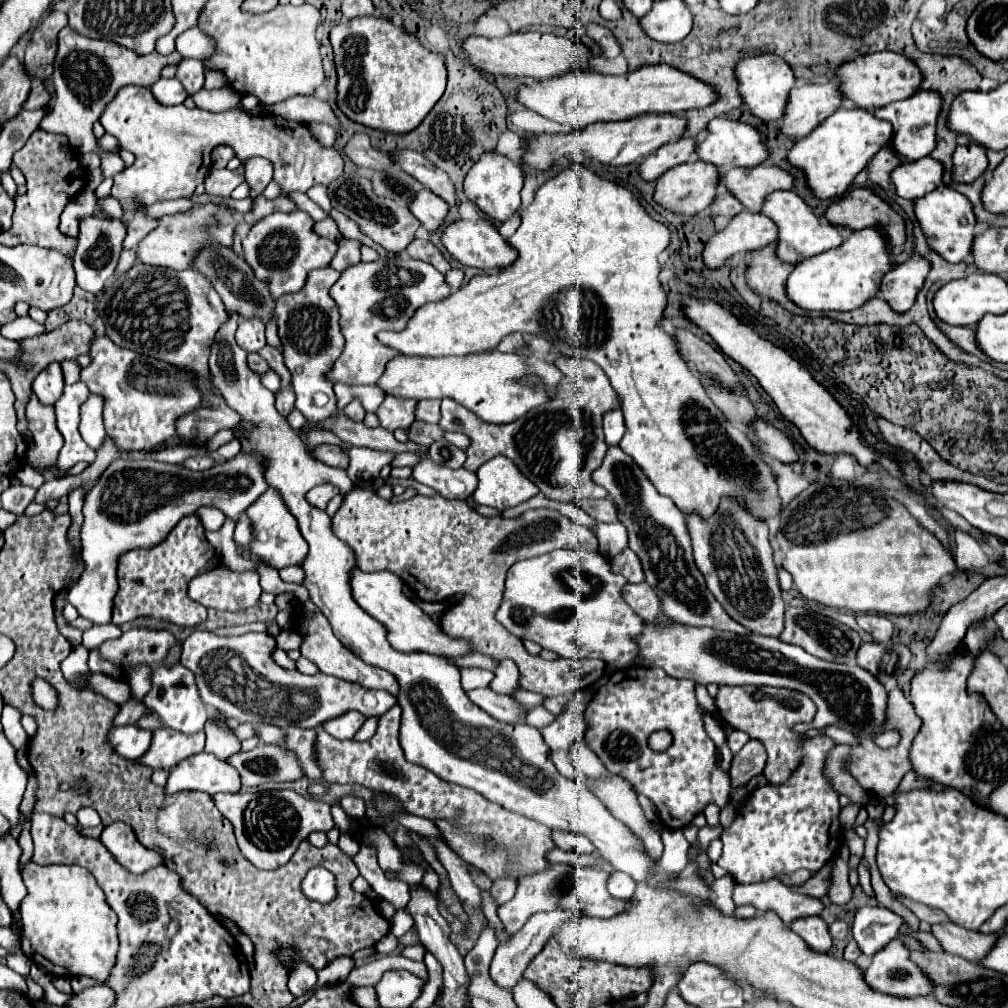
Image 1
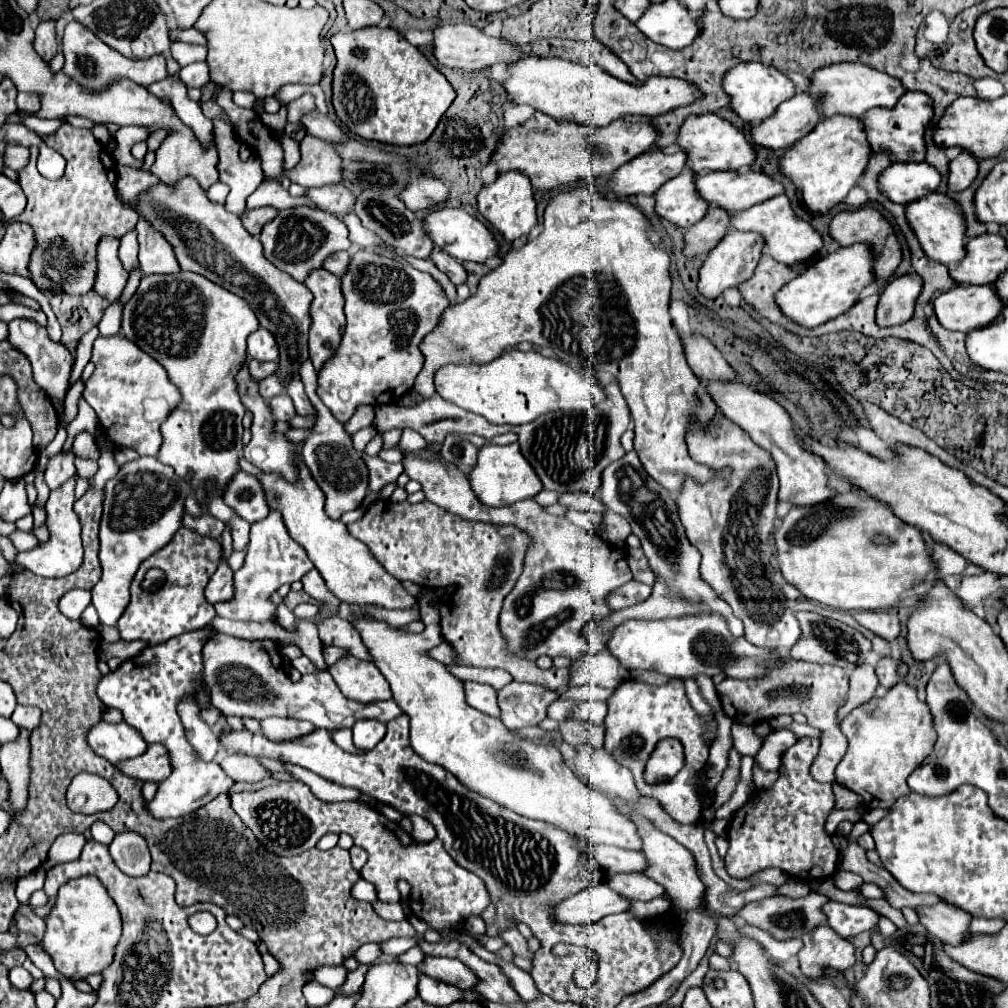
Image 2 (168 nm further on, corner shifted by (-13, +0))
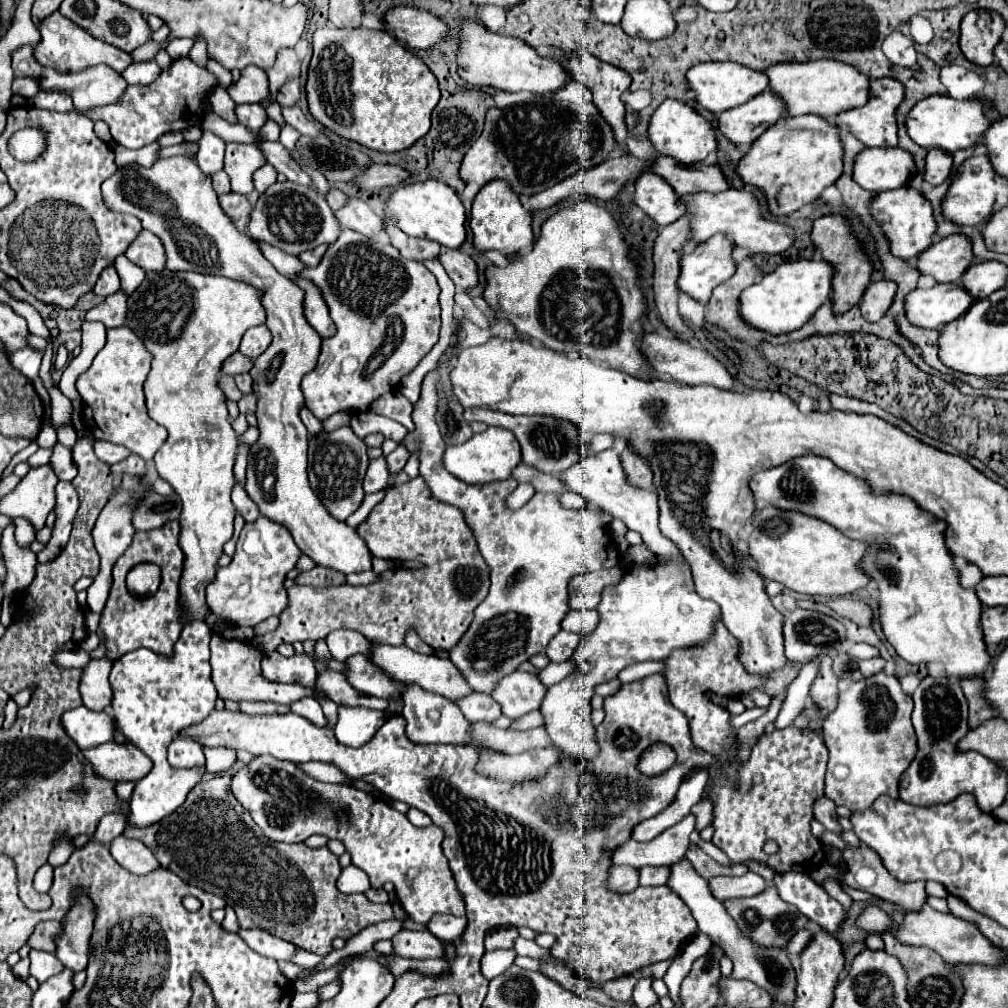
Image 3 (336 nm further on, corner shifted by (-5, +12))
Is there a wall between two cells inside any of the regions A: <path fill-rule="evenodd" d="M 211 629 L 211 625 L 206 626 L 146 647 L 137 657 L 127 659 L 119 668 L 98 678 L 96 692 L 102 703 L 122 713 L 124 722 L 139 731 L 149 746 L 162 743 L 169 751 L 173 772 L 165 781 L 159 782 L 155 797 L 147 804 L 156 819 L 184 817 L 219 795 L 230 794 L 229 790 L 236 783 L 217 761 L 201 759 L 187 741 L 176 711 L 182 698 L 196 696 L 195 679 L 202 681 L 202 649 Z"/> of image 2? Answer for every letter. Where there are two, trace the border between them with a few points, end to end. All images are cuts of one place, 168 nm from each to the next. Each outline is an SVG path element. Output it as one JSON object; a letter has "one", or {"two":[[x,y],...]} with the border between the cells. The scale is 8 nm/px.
{"A":"one"}

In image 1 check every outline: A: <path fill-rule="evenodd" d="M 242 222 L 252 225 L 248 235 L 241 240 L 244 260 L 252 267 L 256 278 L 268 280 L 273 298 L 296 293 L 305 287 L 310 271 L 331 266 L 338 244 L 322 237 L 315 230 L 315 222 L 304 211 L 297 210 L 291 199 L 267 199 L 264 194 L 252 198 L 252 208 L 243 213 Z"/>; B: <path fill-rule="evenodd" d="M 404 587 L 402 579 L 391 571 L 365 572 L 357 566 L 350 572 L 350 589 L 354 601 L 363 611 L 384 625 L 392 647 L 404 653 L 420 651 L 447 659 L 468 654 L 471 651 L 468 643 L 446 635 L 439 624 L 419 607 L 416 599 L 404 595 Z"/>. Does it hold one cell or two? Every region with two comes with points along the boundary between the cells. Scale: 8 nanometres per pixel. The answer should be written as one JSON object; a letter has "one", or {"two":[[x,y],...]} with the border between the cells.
{"A":{"two":[[296,210],[272,212],[260,218],[252,225]]},"B":"one"}

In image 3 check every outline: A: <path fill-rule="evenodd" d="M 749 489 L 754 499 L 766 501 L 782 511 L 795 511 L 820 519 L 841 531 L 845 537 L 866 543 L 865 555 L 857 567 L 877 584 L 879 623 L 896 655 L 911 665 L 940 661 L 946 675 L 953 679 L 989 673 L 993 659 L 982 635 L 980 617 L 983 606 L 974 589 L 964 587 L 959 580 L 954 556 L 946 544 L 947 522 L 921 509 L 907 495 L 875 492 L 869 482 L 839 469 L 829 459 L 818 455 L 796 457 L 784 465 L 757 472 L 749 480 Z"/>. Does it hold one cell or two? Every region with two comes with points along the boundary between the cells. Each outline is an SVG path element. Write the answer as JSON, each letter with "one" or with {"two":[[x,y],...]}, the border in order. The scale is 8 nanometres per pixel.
{"A":"one"}

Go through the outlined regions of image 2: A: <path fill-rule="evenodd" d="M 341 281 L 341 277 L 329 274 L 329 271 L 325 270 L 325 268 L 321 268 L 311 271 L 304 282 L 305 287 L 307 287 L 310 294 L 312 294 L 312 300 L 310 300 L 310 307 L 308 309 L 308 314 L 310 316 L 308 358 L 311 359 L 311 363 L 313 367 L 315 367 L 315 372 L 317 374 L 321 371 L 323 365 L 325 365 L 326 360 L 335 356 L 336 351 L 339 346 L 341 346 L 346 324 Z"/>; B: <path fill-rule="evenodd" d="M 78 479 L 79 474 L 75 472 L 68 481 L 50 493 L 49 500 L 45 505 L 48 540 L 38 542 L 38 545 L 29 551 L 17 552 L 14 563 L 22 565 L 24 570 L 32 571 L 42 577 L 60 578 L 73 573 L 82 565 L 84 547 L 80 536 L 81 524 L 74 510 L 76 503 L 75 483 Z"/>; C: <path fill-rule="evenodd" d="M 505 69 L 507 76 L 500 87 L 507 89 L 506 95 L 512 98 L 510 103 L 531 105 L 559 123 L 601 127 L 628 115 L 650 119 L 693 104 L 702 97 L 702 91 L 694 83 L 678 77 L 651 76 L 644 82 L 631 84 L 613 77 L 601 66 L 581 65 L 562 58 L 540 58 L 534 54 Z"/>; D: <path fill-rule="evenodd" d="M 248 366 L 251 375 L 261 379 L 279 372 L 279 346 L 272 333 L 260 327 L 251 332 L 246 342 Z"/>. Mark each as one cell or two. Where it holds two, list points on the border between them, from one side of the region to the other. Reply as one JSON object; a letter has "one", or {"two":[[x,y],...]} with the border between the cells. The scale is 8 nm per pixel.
{"A":"one","B":"one","C":"one","D":{"two":[[248,358],[263,360],[277,360]]}}

